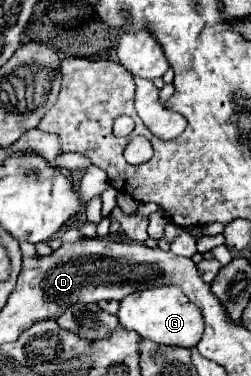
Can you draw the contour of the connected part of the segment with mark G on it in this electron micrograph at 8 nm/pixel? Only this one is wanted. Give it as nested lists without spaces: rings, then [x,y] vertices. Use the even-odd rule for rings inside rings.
[[[176,286],[146,288],[142,292],[126,296],[120,302],[120,310],[116,316],[122,328],[134,330],[146,340],[152,340],[156,344],[168,344],[168,346],[192,348],[198,344],[204,330],[204,320],[202,320],[200,310]]]

